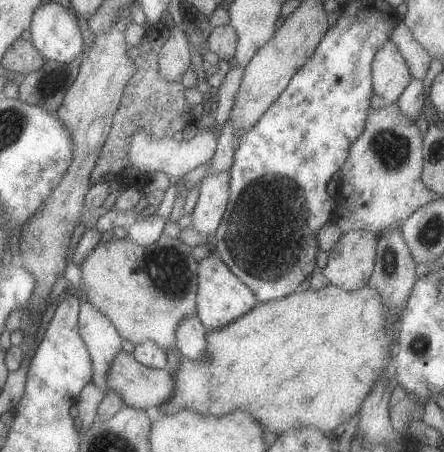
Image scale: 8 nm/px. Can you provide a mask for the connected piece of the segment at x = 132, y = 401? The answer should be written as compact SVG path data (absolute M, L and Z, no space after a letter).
M122 349L116 353L116 357L114 357L114 361L112 361L110 369L108 369L108 387L122 397L124 406L147 410L150 407L159 407L164 401L168 401L168 397L172 397L172 393L174 393L174 377L166 370L142 365L133 356L133 353Z

